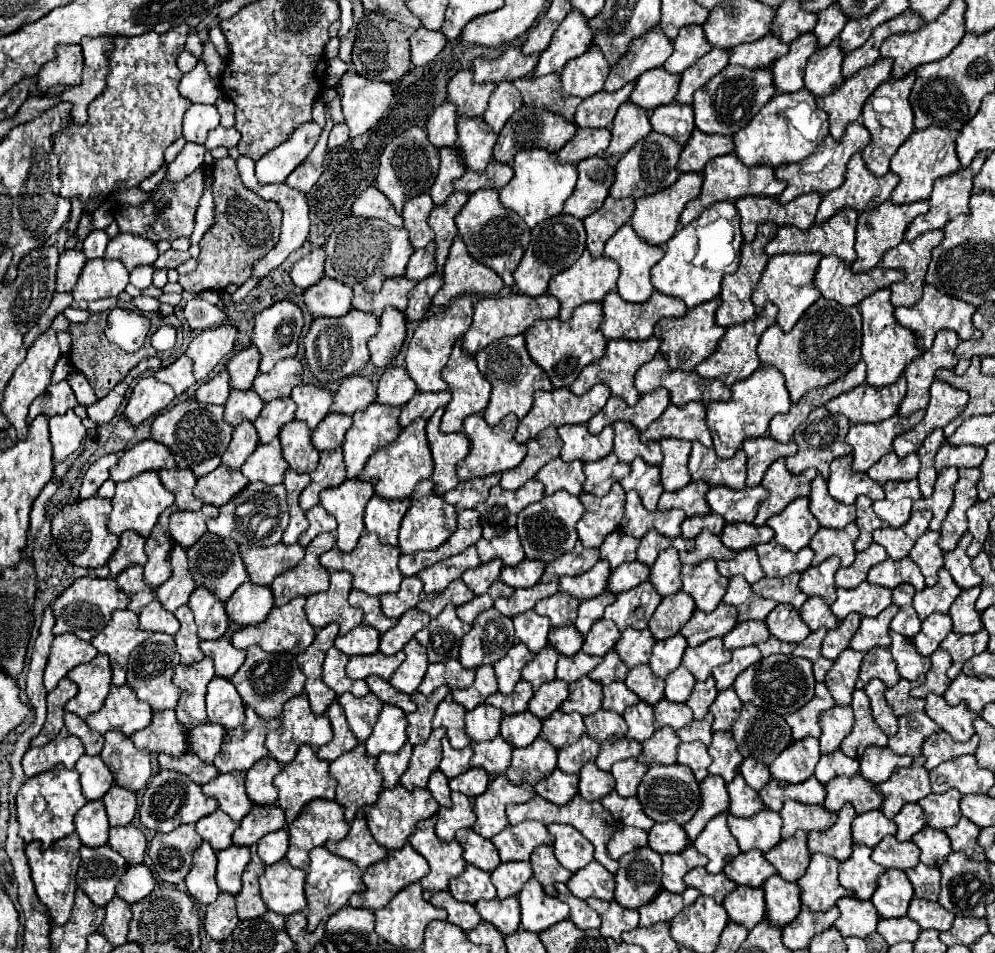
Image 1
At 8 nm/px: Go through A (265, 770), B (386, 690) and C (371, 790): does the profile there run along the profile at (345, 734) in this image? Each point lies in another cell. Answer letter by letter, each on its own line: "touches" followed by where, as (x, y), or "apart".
A: apart
B: apart
C: touches (344, 753)

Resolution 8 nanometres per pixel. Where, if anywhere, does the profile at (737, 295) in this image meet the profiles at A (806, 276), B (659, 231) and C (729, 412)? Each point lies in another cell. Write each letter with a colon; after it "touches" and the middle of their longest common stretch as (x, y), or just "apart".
A: touches (756, 285)
B: apart
C: apart

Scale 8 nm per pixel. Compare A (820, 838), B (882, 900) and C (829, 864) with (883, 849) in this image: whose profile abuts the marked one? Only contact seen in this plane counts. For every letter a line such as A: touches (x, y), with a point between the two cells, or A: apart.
A: apart
B: touches (895, 868)
C: apart

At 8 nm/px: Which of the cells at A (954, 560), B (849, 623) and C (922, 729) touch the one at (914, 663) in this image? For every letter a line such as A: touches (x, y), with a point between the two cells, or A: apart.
A: apart
B: apart
C: apart

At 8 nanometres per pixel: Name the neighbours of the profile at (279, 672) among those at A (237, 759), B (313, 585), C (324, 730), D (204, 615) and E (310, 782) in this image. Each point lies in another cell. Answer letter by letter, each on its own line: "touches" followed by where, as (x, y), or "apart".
A: touches (260, 716)
B: apart
C: touches (287, 701)
D: apart
E: apart

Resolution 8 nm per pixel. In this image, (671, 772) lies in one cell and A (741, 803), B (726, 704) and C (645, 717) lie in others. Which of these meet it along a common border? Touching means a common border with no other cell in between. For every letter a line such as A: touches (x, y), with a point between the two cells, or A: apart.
A: apart
B: apart
C: apart

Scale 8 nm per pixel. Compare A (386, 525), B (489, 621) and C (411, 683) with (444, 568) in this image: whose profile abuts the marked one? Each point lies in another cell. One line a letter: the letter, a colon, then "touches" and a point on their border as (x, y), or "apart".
A: apart
B: apart
C: apart

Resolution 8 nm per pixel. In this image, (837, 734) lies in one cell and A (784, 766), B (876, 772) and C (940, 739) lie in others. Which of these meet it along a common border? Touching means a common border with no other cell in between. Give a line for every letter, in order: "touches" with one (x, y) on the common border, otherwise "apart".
A: touches (819, 746)
B: apart
C: apart

